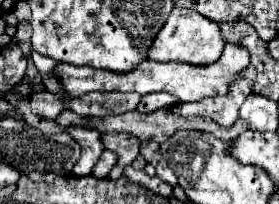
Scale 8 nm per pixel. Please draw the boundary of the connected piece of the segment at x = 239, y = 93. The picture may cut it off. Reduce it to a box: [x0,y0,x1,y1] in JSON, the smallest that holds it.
[185,79,253,127]

